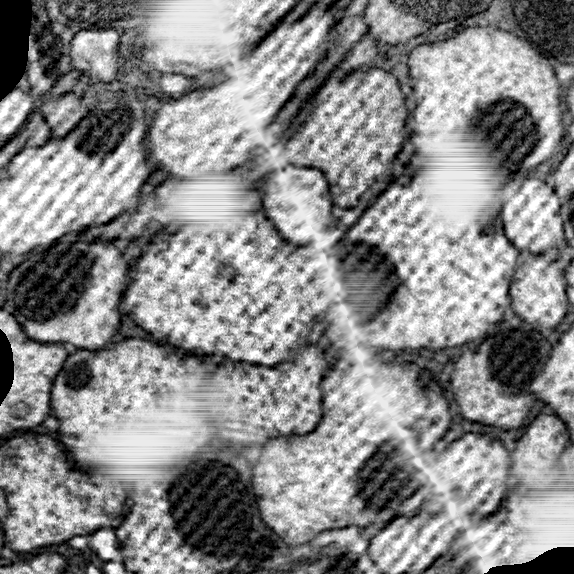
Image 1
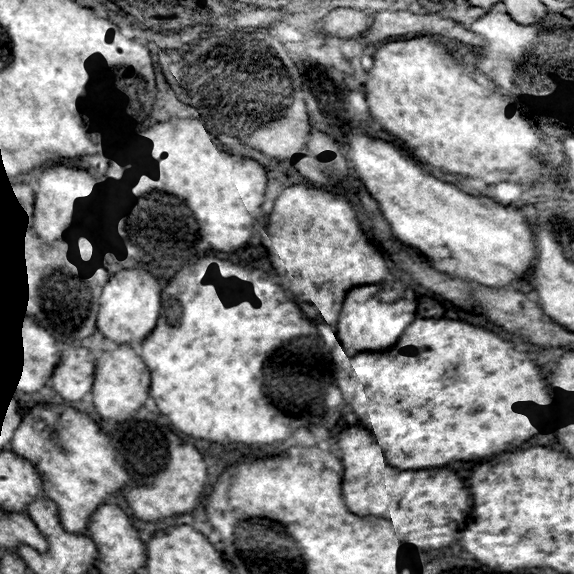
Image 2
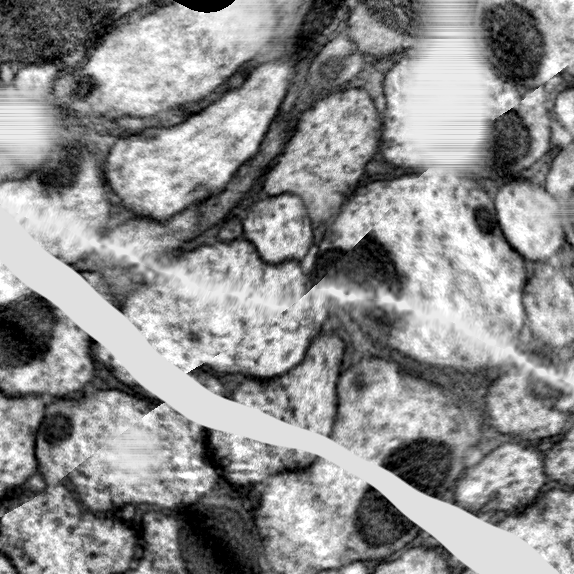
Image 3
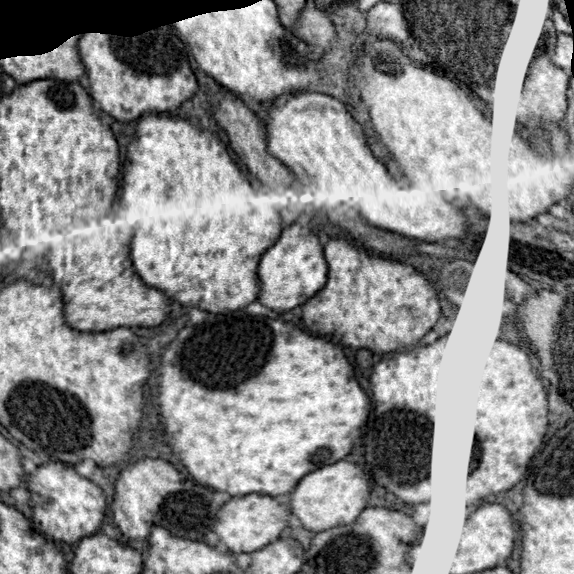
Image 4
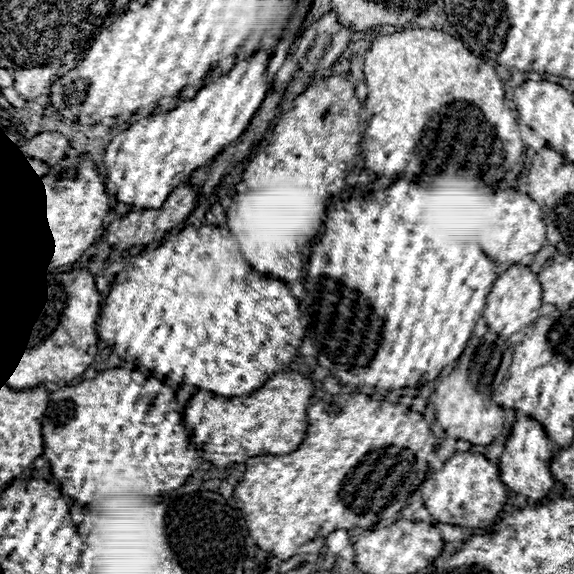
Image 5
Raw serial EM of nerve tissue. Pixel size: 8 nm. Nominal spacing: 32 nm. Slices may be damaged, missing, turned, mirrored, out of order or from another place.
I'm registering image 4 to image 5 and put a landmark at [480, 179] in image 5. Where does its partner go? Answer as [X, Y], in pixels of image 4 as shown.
[374, 465]

